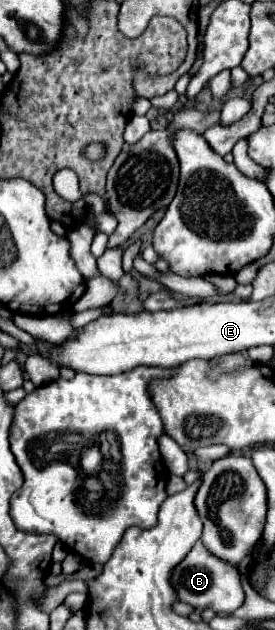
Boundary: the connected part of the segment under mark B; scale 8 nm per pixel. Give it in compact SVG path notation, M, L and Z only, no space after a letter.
M196 542L196 546L188 552L188 556L174 568L172 586L176 588L178 598L182 602L194 606L198 612L204 610L204 608L212 608L218 614L232 614L244 602L244 592L242 592L242 586L240 586L238 568L214 558L202 546L202 542Z

